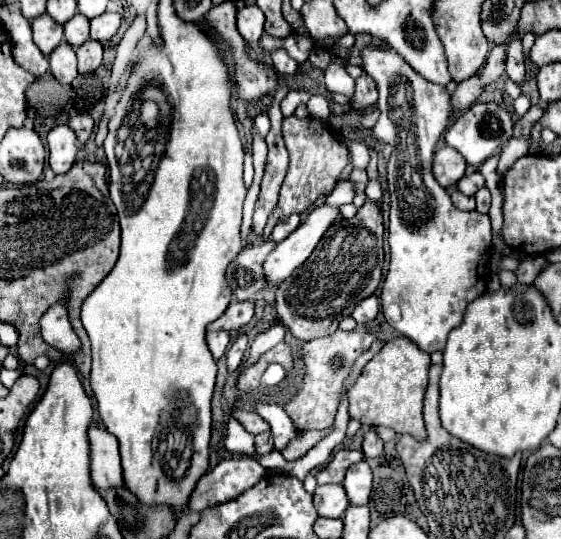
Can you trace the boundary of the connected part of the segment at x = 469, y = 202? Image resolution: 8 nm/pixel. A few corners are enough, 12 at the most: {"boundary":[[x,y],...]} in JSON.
{"boundary":[[451,191],[453,205],[457,209],[475,209],[475,197]]}

